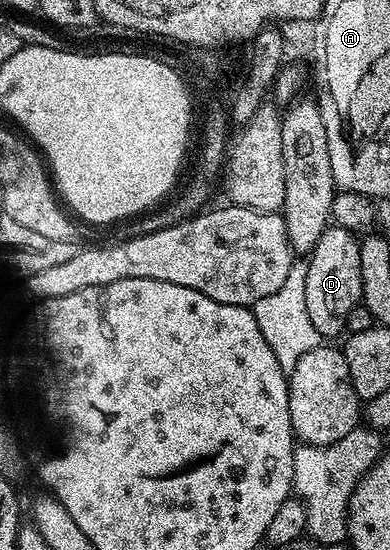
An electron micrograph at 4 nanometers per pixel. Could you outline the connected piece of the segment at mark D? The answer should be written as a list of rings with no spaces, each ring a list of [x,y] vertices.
[[[330,225],[319,237],[314,245],[311,254],[305,263],[307,269],[307,314],[311,317],[311,325],[322,337],[337,335],[344,327],[347,327],[347,320],[352,316],[353,311],[361,303],[363,293],[362,274],[360,273],[360,242],[354,232],[348,231],[346,227]]]

